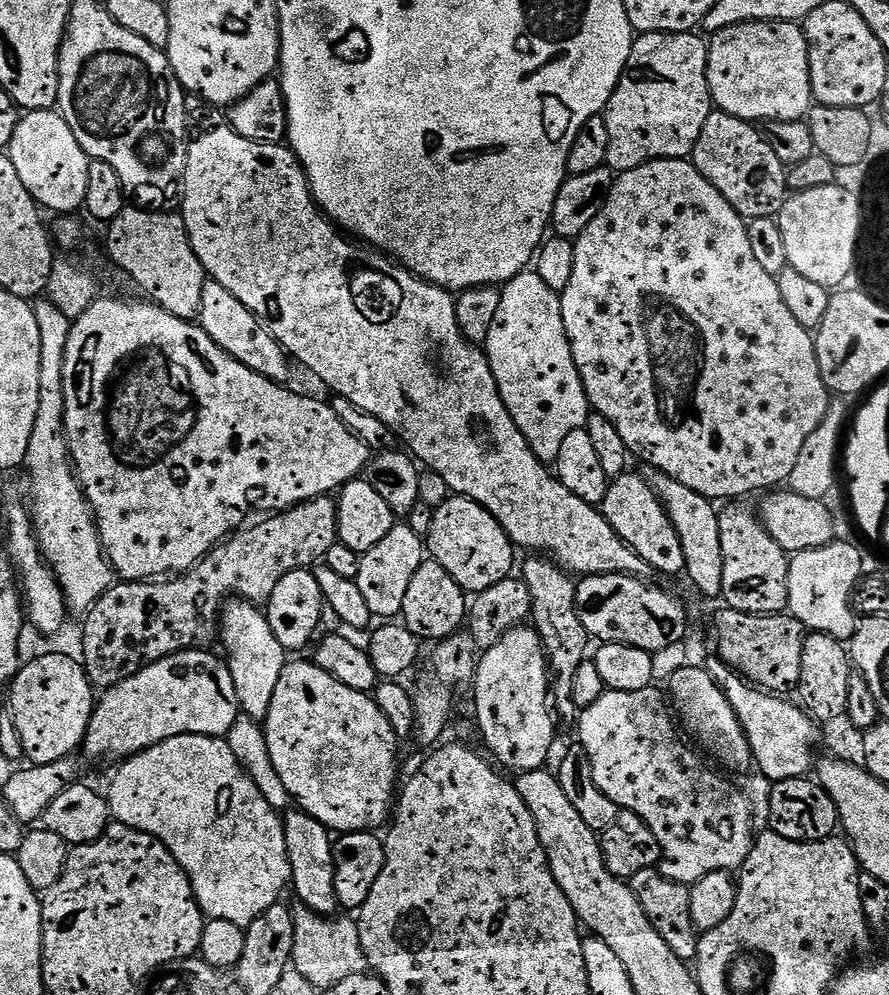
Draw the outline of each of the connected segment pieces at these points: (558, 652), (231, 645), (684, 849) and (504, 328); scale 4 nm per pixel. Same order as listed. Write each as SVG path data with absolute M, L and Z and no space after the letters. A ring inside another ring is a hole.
M540 554L529 556L532 557L524 564L522 579L526 590L530 590L532 603L530 624L544 644L544 653L548 659L548 687L551 699L555 703L557 700L562 707L571 709L574 677L578 666L582 666L582 662L589 655L588 644L590 645L588 631L586 626L582 626L582 618L578 618L576 609L577 581L555 560Z
M232 598L223 605L218 634L226 652L224 658L234 678L241 711L252 720L262 722L269 714L275 687L288 663L288 653L270 629L265 611L247 600Z
M653 686L633 692L605 691L594 706L579 713L578 744L590 758L598 790L602 790L602 794L623 811L638 814L638 818L654 830L654 838L658 838L663 856L658 865L660 873L674 882L691 886L706 878L706 874L732 872L744 865L754 839L753 816L741 789L732 785L727 775L719 776L715 767L707 768L705 757L687 739L684 741L680 737L681 729L674 719L673 709L665 693L660 693L658 688Z
M535 270L518 273L500 288L498 311L494 313L494 323L490 325L490 334L482 347L490 362L494 382L498 382L498 394L502 394L506 410L510 410L510 418L514 418L518 430L522 430L536 457L543 464L555 465L563 440L574 434L574 430L585 427L590 415L588 395L582 386L566 326L562 322L560 292L546 286Z

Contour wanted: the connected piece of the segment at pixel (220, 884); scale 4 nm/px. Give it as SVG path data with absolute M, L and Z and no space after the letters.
M198 734L166 738L166 742L129 756L119 768L106 791L111 819L158 838L170 850L190 878L198 906L208 920L234 922L234 926L247 930L270 906L281 903L280 895L287 893L292 883L284 822L281 813L262 798L262 790L254 786L227 739Z

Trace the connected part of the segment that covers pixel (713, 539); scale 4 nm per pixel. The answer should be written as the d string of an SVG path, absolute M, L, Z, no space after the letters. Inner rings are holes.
M645 467L642 472L644 481L654 490L654 494L664 503L674 530L678 530L678 542L682 542L682 554L686 558L683 575L704 596L719 597L722 593L722 534L718 530L720 514L717 505L706 499L698 490L682 486L670 474L657 468Z

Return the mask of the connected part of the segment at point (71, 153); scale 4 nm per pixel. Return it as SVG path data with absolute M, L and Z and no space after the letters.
M25 111L16 124L14 138L6 151L26 185L26 190L30 190L41 209L60 212L56 214L76 214L76 211L84 208L90 157L84 153L82 146L78 146L74 130L70 130L59 111Z

